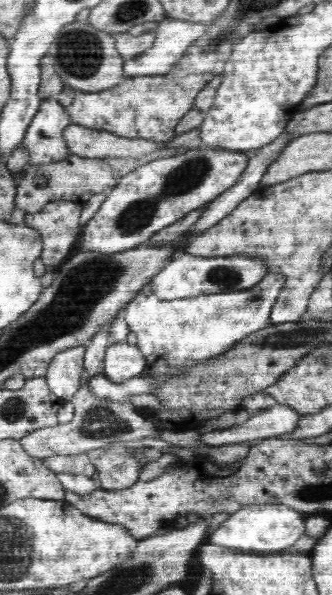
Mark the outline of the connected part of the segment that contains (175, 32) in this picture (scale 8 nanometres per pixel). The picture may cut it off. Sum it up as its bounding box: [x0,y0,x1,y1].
[124,20,208,77]

